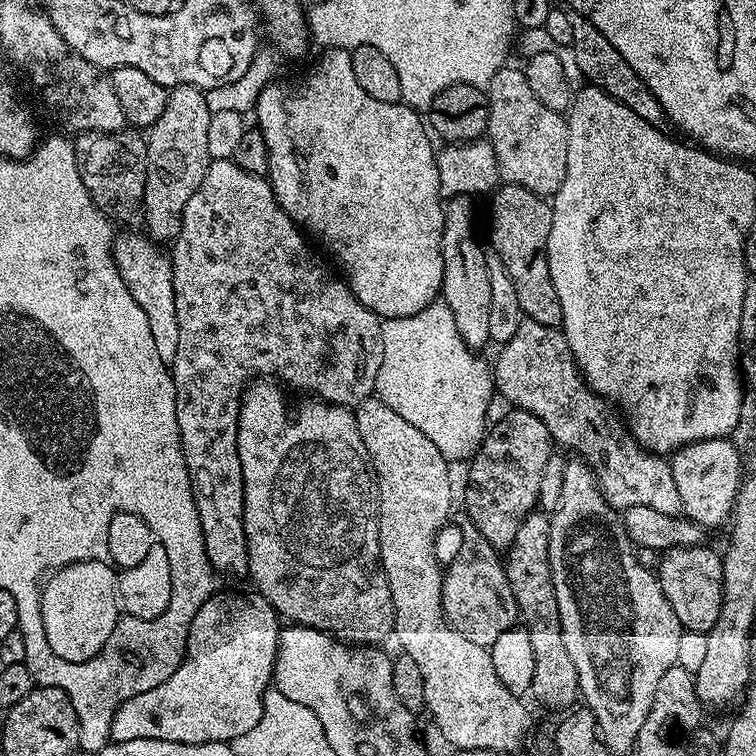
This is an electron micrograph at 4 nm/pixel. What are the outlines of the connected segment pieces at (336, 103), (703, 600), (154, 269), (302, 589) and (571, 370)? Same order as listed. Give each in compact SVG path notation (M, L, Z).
M329 48L319 54L320 61L301 80L296 80L293 84L279 84L279 82L268 84L258 98L254 109L254 117L256 116L257 120L255 123L266 138L266 150L270 154L266 179L274 190L277 202L282 206L282 210L286 210L290 219L305 233L313 232L340 259L340 264L344 267L343 275L346 277L346 283L358 298L358 302L362 302L362 306L369 308L375 316L380 317L381 321L413 316L418 314L418 310L430 306L432 301L441 295L440 287L444 281L442 234L445 205L440 195L440 179L436 165L437 149L432 148L433 137L417 109L409 108L403 102L399 104L378 102L378 98L370 98L370 94L366 94L366 90L358 86L358 78L354 78L352 53L349 49Z
M708 546L694 548L671 548L659 557L658 579L662 586L662 594L666 594L666 602L670 602L670 610L678 614L681 629L690 632L707 634L718 620L723 606L723 562L719 551L711 552Z
M143 231L140 232L117 235L112 244L112 257L122 282L126 282L134 302L142 306L142 314L146 314L146 323L150 325L154 347L158 350L162 362L171 366L174 354L178 354L178 310L174 310L172 262L169 253L165 249L163 252L160 249L163 247L157 241Z
M260 378L248 385L240 402L240 417L238 418L238 458L242 462L242 482L244 483L244 529L246 530L246 542L248 543L248 571L247 575L252 576L252 580L256 583L255 591L259 595L264 596L271 602L272 607L285 621L301 624L307 628L313 628L319 632L326 632L329 636L335 636L341 642L347 642L357 646L376 646L393 635L394 621L392 619L392 595L390 594L390 586L388 580L384 576L384 567L380 564L380 543L378 542L378 534L380 533L380 491L378 490L378 482L376 481L376 471L372 465L370 454L366 450L366 446L362 442L362 434L358 434L358 426L356 425L356 413L353 409L344 408L341 404L326 404L323 402L312 402L316 404L304 404L296 413L288 412L288 400L284 397L285 389L279 383L273 382L268 378Z
M525 318L522 326L518 326L518 334L514 334L514 338L510 338L510 342L499 345L496 356L496 364L494 360L494 367L492 368L492 378L494 381L494 388L497 393L500 392L509 400L513 409L521 412L529 412L534 414L536 418L542 418L542 422L546 422L546 430L550 430L553 441L557 445L560 444L564 448L569 448L572 454L575 454L579 459L584 460L592 468L592 473L595 474L597 482L600 483L600 489L606 499L610 501L613 508L623 510L630 506L654 506L654 510L659 510L661 514L674 514L675 516L683 513L682 497L678 495L678 485L674 482L674 474L672 473L672 465L663 455L649 452L647 448L642 447L636 439L633 438L632 433L628 431L628 425L622 419L619 411L605 397L597 396L596 392L590 387L580 375L580 367L576 365L574 354L570 350L570 342L564 337L563 331L560 328L551 328L550 326L542 326L542 322L534 322Z

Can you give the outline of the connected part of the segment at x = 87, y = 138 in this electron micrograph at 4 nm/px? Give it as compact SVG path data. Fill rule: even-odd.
M121 130L118 132L85 132L75 137L78 174L82 174L82 186L92 196L98 210L105 213L109 221L137 219L144 203L146 190L146 166L148 165L148 142L139 131Z

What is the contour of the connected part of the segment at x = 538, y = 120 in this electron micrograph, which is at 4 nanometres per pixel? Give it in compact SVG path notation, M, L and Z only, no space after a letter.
M505 66L494 74L488 83L488 128L486 139L494 146L494 154L498 158L498 170L507 183L522 186L522 190L530 190L534 194L551 198L562 186L566 178L566 150L568 149L568 121L563 115L550 106L542 106L534 90L530 90L530 82L526 82L523 67Z

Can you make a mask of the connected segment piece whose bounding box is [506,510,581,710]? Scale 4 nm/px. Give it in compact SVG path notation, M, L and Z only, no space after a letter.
M537 510L525 518L518 534L514 538L512 547L506 552L506 571L512 593L516 599L519 619L523 627L530 634L530 647L534 649L534 682L530 689L531 695L536 695L536 700L544 708L560 708L568 710L581 699L578 670L574 670L574 661L566 651L566 638L562 638L562 622L558 614L558 598L554 594L554 582L550 570L550 526L552 525L549 513Z

